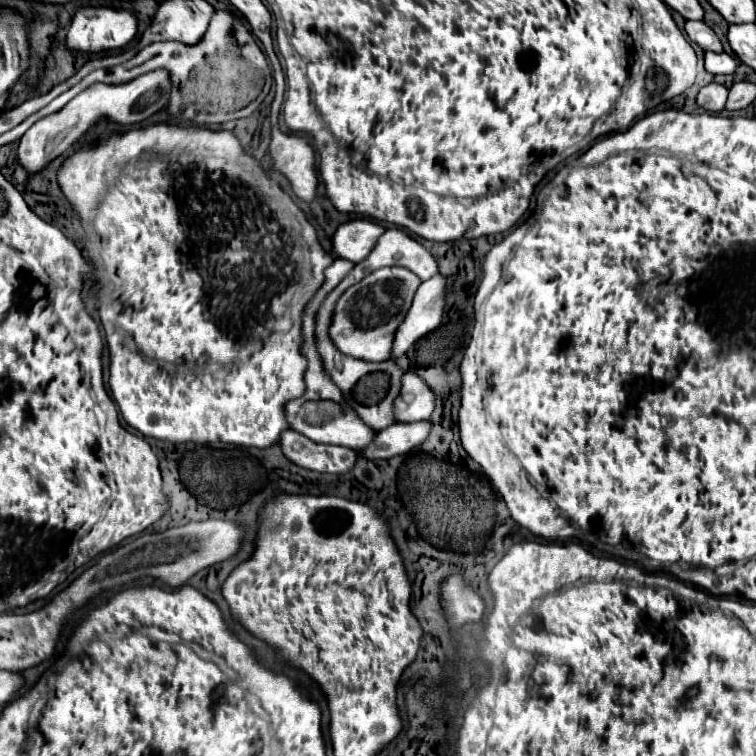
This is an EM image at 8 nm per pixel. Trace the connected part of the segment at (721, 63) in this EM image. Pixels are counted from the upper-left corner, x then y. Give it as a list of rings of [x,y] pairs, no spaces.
[[[705,53],[705,71],[711,75],[729,75],[735,71],[735,61],[727,53]]]

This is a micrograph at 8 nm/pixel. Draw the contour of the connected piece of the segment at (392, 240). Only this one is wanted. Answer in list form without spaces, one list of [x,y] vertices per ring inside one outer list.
[[[387,229],[375,243],[373,251],[367,259],[355,265],[347,277],[337,285],[341,291],[361,281],[367,273],[385,267],[385,265],[401,265],[413,271],[421,281],[431,279],[439,269],[433,255],[415,239],[411,239],[403,229]]]

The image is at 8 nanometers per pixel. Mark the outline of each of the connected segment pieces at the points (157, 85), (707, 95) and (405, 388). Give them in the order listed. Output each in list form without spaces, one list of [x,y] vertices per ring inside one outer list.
[[[165,71],[147,73],[147,75],[141,75],[129,83],[123,83],[123,85],[95,83],[93,87],[79,93],[73,101],[69,101],[61,111],[37,121],[23,135],[19,141],[19,149],[17,149],[17,161],[25,171],[39,173],[53,159],[57,159],[69,147],[73,147],[101,119],[107,119],[115,125],[141,123],[147,117],[151,117],[153,113],[157,113],[165,103],[169,103],[169,93],[171,93],[171,83],[169,83],[169,77],[165,75]]]
[[[709,83],[705,87],[701,87],[701,91],[697,93],[697,105],[705,111],[721,111],[725,107],[725,99],[727,99],[727,89],[719,83]]]
[[[413,373],[401,377],[401,393],[393,401],[395,423],[413,423],[429,419],[435,407],[435,393]]]

